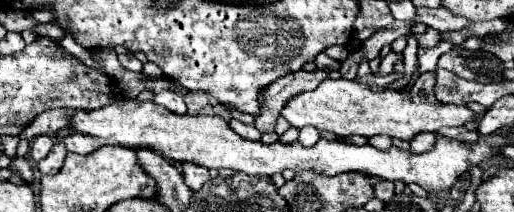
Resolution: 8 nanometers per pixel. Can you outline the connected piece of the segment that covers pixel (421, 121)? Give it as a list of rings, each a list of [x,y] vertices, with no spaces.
[[[425,72],[417,78],[411,92],[373,92],[365,86],[359,86],[353,80],[323,80],[315,90],[301,92],[295,100],[287,102],[287,108],[279,112],[293,128],[301,130],[305,126],[315,126],[319,132],[329,130],[337,136],[375,136],[385,134],[389,138],[401,138],[411,142],[419,132],[433,132],[437,134],[445,126],[465,126],[473,122],[477,116],[469,106],[453,106],[453,104],[439,104],[433,94],[435,74]]]

